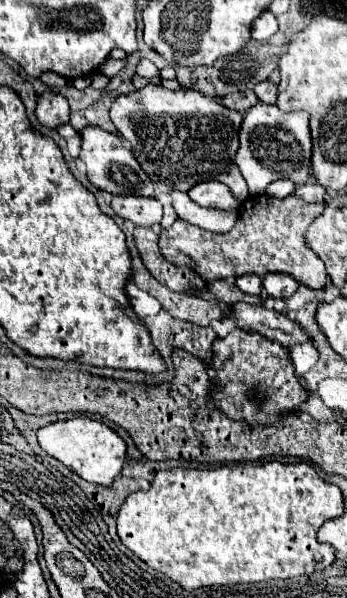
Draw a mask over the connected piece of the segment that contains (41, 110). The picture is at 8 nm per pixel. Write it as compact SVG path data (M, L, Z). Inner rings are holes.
M49 89L43 95L39 95L35 115L41 125L55 129L63 123L69 123L69 103L61 93Z

